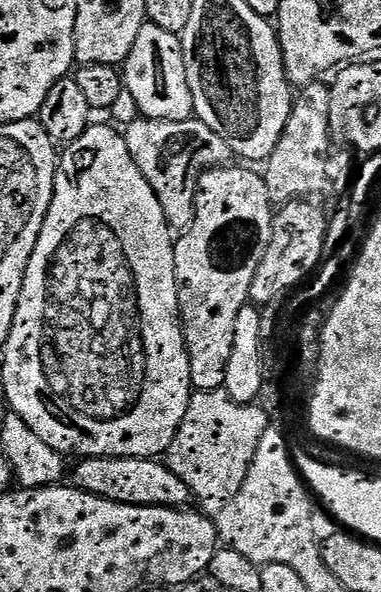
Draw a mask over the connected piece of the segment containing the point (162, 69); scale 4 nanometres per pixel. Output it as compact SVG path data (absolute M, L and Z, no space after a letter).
M150 22L137 34L131 64L130 92L140 113L149 120L182 120L193 112L191 80L187 76L187 60L183 57L182 39Z

